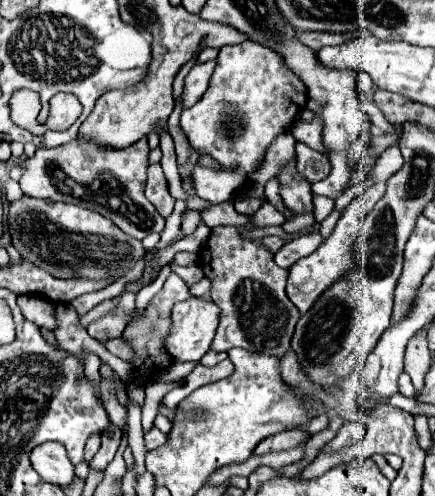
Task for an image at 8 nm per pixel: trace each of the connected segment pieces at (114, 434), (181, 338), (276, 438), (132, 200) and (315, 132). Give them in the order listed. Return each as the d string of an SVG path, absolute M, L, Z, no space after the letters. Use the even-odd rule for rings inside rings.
M108 422L108 430L101 434L101 447L96 456L92 458L90 466L104 470L110 460L113 460L121 443L121 431L116 428L116 424Z
M204 298L180 302L172 310L172 330L167 338L170 354L176 362L198 362L210 348L218 328L220 308Z
M300 428L272 434L272 436L264 438L254 448L254 454L268 454L268 452L280 452L280 450L286 450L286 448L294 448L294 446L298 446L304 440L304 436L306 436L306 432L300 430Z
M140 138L128 148L102 148L92 140L72 140L55 148L46 146L38 148L32 158L24 158L22 164L28 168L24 178L20 180L26 188L28 196L68 202L76 206L84 206L108 216L114 224L120 226L132 238L142 240L150 232L162 232L166 218L158 214L154 204L144 196L146 184L146 168L148 168L148 138ZM40 180L40 190L34 188Z
M314 118L312 122L300 122L300 124L296 124L296 128L292 128L292 134L294 134L294 138L298 142L304 142L310 148L326 154L324 146L320 144L320 136L322 136L322 124L320 124L320 120Z

